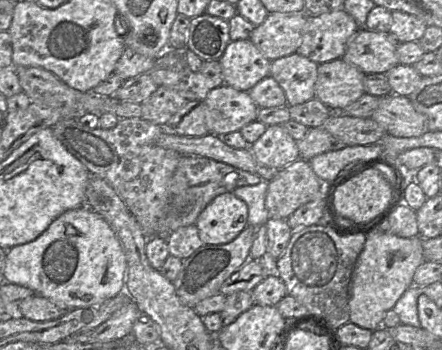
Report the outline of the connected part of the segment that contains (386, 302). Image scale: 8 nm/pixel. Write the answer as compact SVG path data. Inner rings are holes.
M378 230L366 235L363 250L354 265L349 285L349 322L371 331L382 326L386 313L413 283L416 269L425 261L420 236L402 238Z

